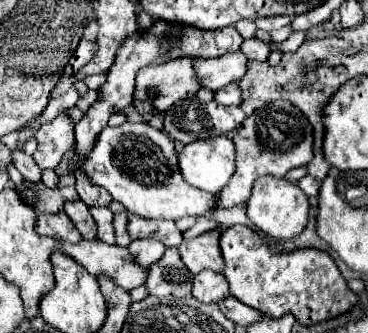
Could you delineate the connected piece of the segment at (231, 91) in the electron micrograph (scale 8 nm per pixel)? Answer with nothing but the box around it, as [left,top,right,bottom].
[215,83,243,105]

